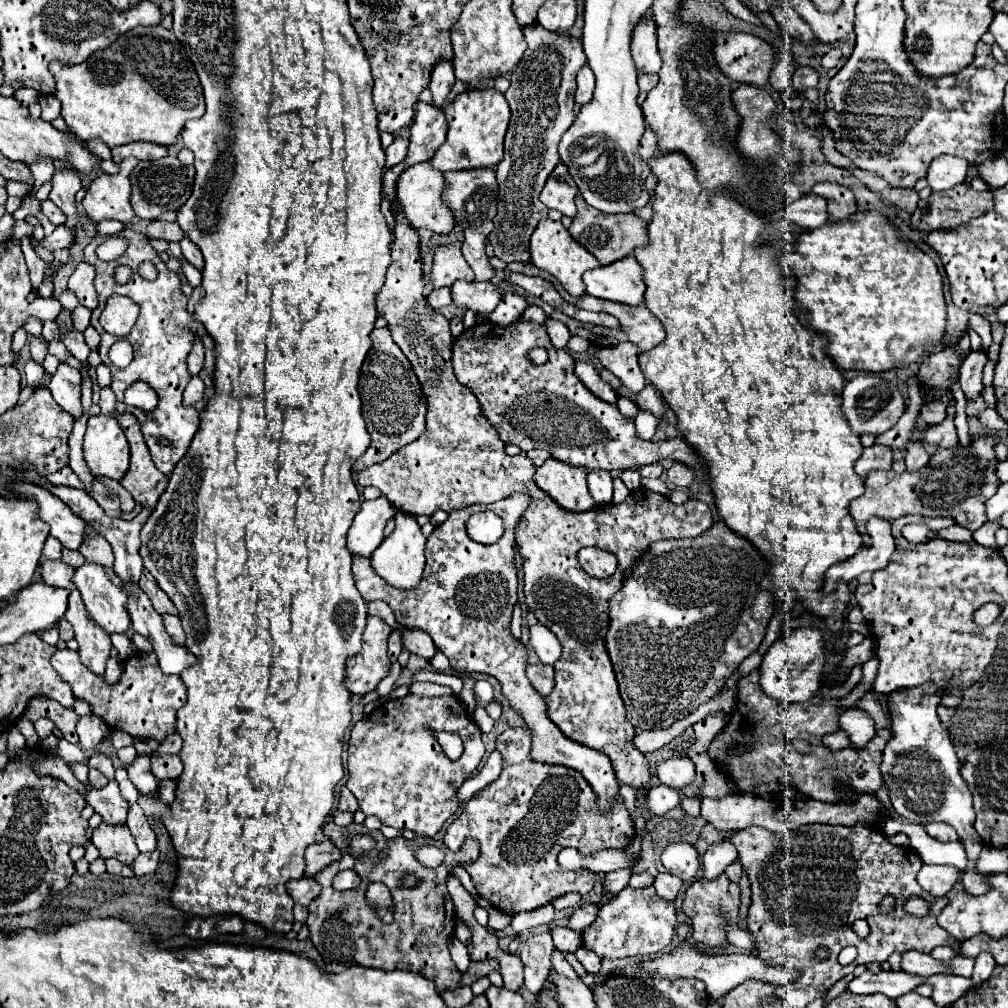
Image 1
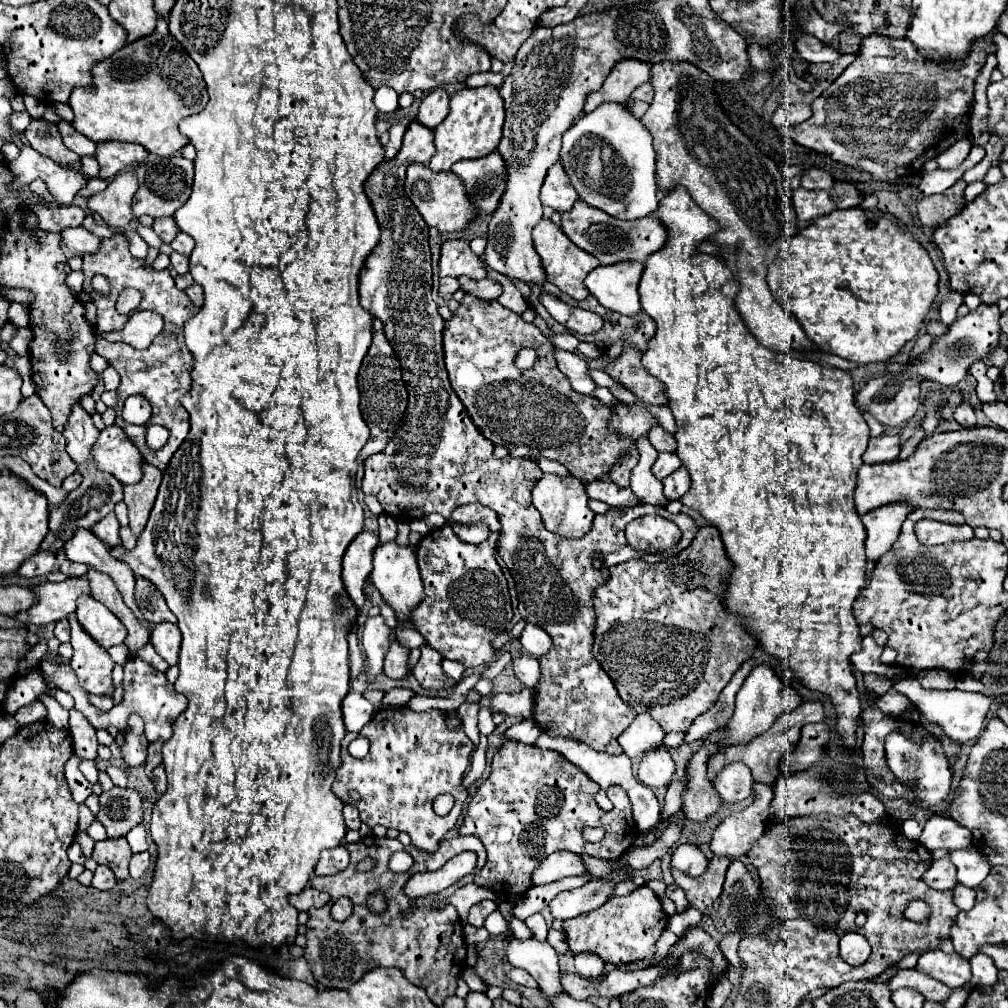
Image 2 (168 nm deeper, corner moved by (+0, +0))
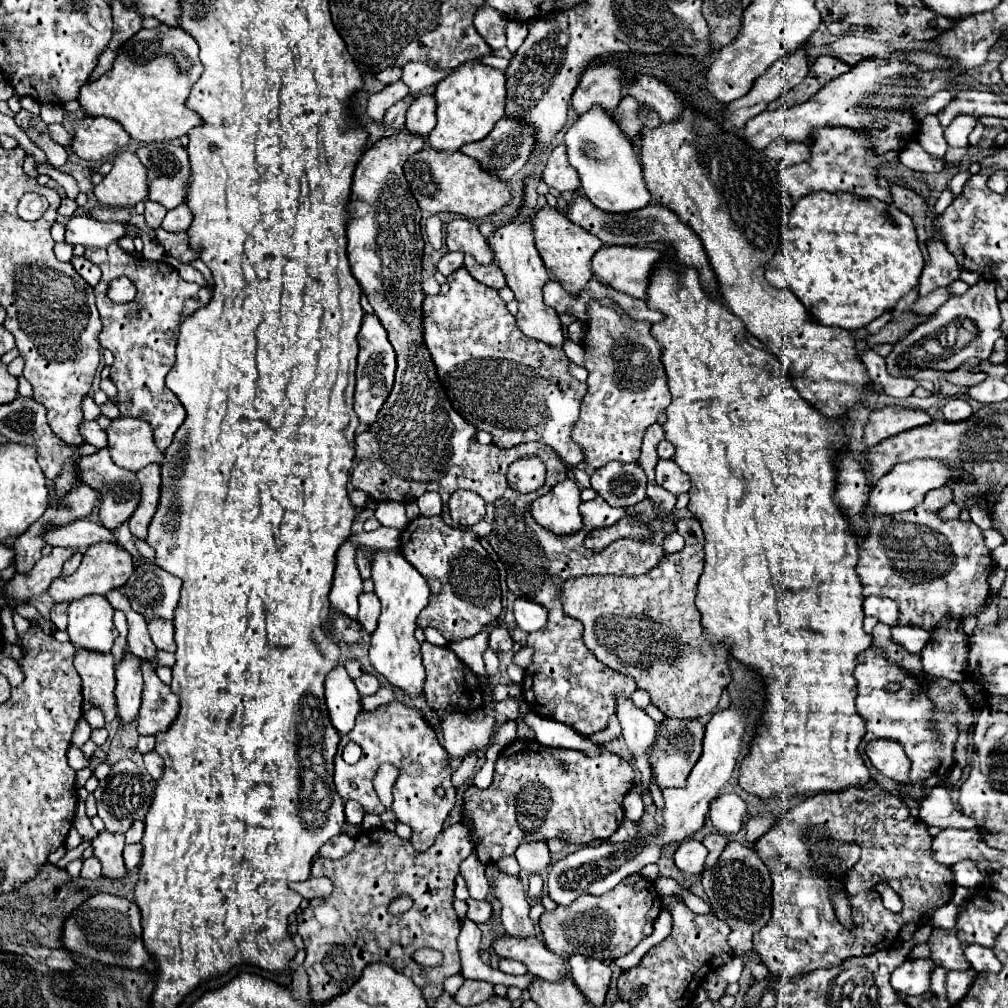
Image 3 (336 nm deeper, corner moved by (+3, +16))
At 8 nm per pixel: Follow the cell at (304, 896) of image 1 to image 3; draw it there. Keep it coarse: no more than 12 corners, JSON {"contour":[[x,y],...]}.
{"contour":[[309,878],[289,884],[303,898],[325,898],[333,884],[329,878]]}

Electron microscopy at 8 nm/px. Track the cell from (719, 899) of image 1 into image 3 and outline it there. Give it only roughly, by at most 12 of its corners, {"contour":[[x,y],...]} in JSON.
{"contour":[[725,834],[705,836],[705,868],[713,866],[727,846]]}

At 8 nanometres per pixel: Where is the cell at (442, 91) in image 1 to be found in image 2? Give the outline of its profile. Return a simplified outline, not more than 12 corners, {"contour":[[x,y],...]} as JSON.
{"contour":[[434,88],[420,102],[416,120],[436,128],[448,116],[448,92]]}

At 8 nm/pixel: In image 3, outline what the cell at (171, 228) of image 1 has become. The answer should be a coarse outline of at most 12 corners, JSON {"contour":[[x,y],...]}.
{"contour":[[145,202],[145,222],[161,226],[167,210],[161,204]]}

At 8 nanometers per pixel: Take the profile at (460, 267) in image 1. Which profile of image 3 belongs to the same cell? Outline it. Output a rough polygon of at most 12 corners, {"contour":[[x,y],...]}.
{"contour":[[471,220],[447,224],[447,248],[471,254],[479,264],[493,252]]}

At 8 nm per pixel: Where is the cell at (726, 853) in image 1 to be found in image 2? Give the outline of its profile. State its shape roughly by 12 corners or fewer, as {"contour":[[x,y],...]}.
{"contour":[[754,784],[754,802],[728,816],[710,842],[714,856],[744,856],[768,826],[774,790]]}

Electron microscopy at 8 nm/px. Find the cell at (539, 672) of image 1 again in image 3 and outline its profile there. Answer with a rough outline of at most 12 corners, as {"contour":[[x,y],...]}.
{"contour":[[499,622],[489,632],[489,648],[507,652],[513,646],[511,634]]}

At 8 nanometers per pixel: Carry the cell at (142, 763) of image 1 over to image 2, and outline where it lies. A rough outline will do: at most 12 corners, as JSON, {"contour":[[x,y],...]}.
{"contour":[[130,716],[122,756],[130,768],[146,764],[148,740],[140,716]]}

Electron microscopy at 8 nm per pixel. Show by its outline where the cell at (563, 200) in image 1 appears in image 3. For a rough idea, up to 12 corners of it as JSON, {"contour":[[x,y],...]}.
{"contour":[[565,146],[549,154],[541,178],[549,188],[575,192],[581,186]]}

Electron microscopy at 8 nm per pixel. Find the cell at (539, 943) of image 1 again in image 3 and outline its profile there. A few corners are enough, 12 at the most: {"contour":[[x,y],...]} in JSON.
{"contour":[[499,960],[499,970],[521,976],[527,968],[517,960]]}

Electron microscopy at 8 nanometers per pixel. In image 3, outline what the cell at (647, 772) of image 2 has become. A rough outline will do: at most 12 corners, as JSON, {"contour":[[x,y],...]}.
{"contour":[[617,696],[621,736],[641,772],[633,786],[649,794],[649,752],[657,722],[631,698]]}

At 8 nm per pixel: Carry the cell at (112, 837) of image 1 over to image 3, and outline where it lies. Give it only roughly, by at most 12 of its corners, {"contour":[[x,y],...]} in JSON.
{"contour":[[103,830],[93,840],[103,876],[119,880],[123,864],[123,834]]}

